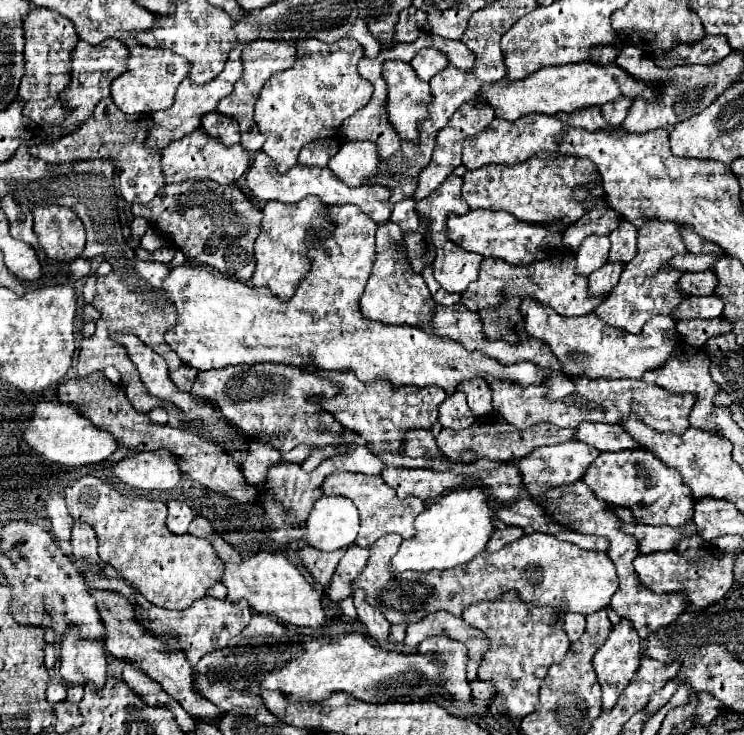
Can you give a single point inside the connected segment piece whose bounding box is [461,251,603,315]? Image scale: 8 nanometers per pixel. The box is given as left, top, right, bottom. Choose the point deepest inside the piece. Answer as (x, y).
(553, 282)

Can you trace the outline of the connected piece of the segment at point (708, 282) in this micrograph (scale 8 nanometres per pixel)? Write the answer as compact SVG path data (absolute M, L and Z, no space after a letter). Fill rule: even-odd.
M713 271L701 273L683 273L679 279L679 291L685 295L711 295L717 285L717 277Z

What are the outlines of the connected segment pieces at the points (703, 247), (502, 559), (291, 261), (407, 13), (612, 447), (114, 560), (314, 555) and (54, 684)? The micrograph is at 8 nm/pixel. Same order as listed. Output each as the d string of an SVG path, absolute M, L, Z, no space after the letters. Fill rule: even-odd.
M677 225L681 235L683 235L683 243L687 247L689 253L721 253L721 247L711 243L711 241L705 241L705 239L699 239L699 235L695 235L695 231L691 231L691 227L683 227L683 225Z
M527 533L521 539L505 545L503 549L499 549L497 553L487 553L483 551L483 555L477 555L475 559L471 559L471 563L467 563L467 567L453 567L447 571L429 571L429 573L419 573L419 571L407 571L407 573L391 573L389 571L389 563L395 557L395 553L399 551L403 543L401 535L385 535L383 539L379 539L379 543L373 545L371 549L371 557L367 567L363 569L363 573L355 579L353 589L361 587L367 591L367 601L371 605L375 605L379 611L383 611L385 619L391 625L399 625L399 623L415 623L425 619L425 615L429 613L437 613L437 611L449 611L457 617L461 617L463 609L467 609L471 603L481 603L481 601L495 601L499 599L503 593L515 589L521 593L521 599L527 603L535 603L535 605L549 605L567 613L581 613L581 615L589 615L595 613L603 607L609 605L611 595L617 591L619 581L617 581L617 571L615 565L611 563L611 559L601 553L601 551L585 551L573 543L567 541L559 541L549 533Z
M315 195L301 199L299 203L287 205L287 203L265 203L263 207L263 221L261 221L261 233L255 241L255 259L257 267L251 277L251 283L255 287L269 287L273 295L287 301L295 289L299 287L301 279L311 269L311 257L309 247L321 245L327 237L333 235L335 225L329 217L331 205L325 205Z
M415 7L403 9L399 13L395 39L401 41L401 43L413 43L421 35L423 25L425 25L425 13L423 11L417 11Z
M581 421L575 429L575 439L581 443L587 443L595 447L597 451L621 451L621 449L635 449L637 443L631 439L629 433L625 433L617 425L609 423L591 423Z
M81 477L67 485L65 499L67 507L71 511L71 517L77 521L85 521L91 525L99 539L99 557L105 563L111 563L123 577L127 577L147 601L153 605L159 605L163 609L187 609L197 599L205 597L207 589L213 587L223 577L223 561L215 555L209 541L203 541L201 537L193 535L175 535L167 529L165 517L167 517L167 505L163 501L147 501L147 499L129 499L121 495L117 489L113 489L109 483L103 483L101 479L93 477Z
M305 547L301 551L301 555L303 555L303 563L311 571L311 575L321 585L325 585L331 581L335 567L337 567L341 555L345 555L345 551L347 551L347 547L341 547L339 551L315 551L313 547Z
M51 677L49 687L47 687L47 699L53 701L53 703L57 703L57 701L65 699L65 693L67 693L67 687L57 677Z

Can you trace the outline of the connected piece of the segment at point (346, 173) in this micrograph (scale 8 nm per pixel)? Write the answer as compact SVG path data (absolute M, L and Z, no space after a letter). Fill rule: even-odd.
M345 141L327 165L331 173L349 187L365 185L379 167L377 145L373 141Z

